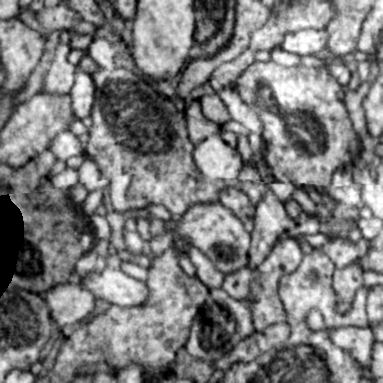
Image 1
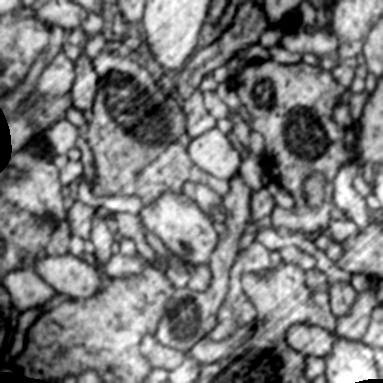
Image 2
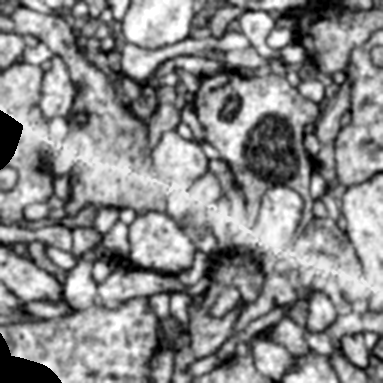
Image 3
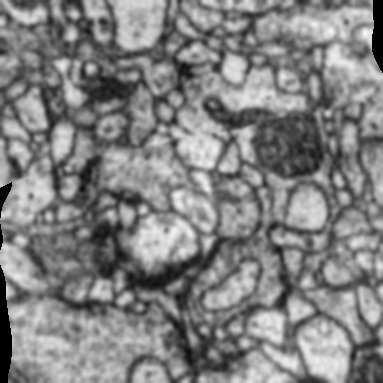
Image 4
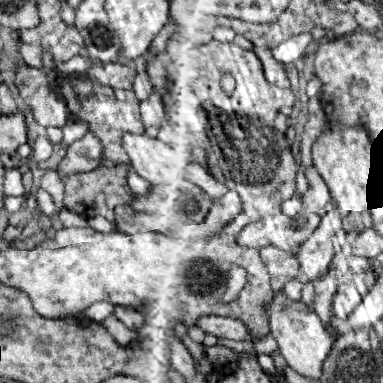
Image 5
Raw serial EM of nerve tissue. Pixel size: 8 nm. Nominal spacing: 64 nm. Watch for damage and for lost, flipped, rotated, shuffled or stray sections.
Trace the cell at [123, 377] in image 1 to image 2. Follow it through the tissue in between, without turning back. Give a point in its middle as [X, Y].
[88, 382]

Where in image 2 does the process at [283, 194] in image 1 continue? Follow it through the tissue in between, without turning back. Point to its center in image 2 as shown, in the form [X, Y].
[252, 168]

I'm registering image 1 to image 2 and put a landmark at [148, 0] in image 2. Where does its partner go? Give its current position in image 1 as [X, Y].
[139, 4]

